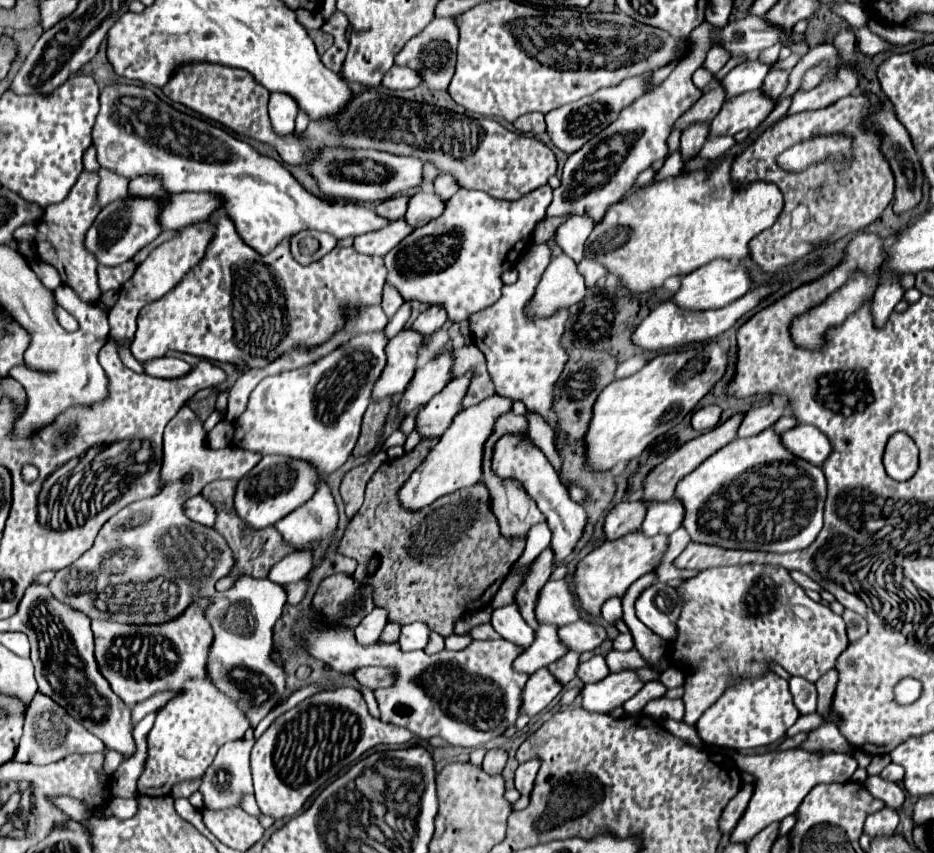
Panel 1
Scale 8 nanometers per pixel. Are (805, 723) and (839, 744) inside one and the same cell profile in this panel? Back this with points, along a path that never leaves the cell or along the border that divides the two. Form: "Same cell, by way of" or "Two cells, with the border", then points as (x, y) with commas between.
Two cells, with the border (809, 732), (816, 730), (817, 728), (820, 728), (822, 725), (824, 725), (825, 721)

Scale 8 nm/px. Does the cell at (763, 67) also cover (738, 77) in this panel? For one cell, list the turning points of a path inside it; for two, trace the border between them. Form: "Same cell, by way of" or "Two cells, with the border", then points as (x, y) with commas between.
Same cell, by way of (751, 76)

